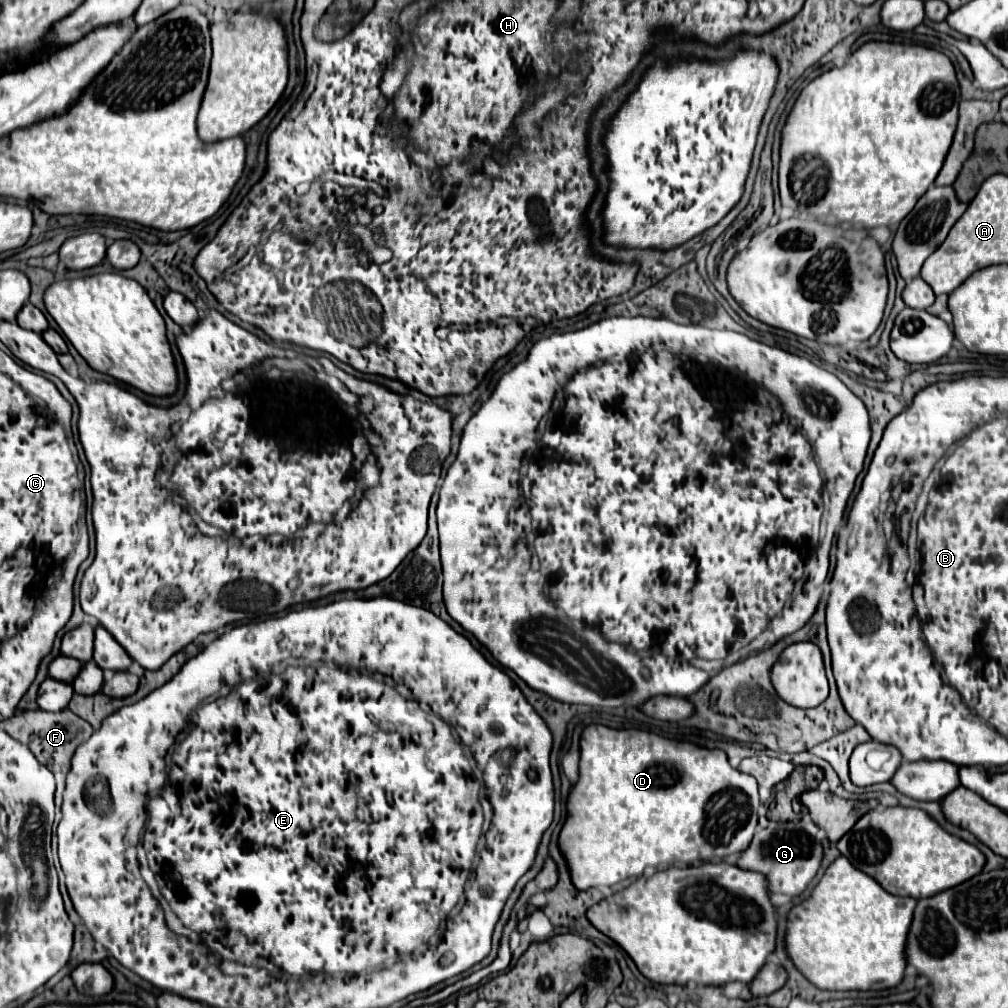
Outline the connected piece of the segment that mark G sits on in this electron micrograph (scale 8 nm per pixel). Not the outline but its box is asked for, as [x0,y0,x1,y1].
[738,816,824,896]

